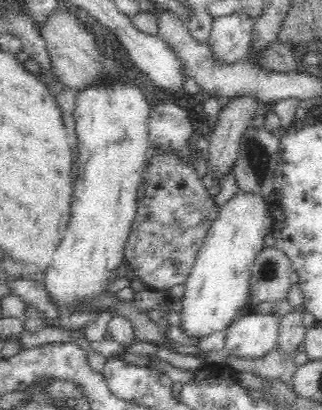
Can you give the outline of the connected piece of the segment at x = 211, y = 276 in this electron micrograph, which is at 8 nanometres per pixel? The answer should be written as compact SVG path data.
M239 188L229 201L219 207L185 282L180 328L188 333L198 333L199 338L202 339L214 332L224 331L224 328L232 324L244 306L248 304L251 264L264 248L264 238L271 233L272 227L273 218L269 204L260 191L244 191Z

